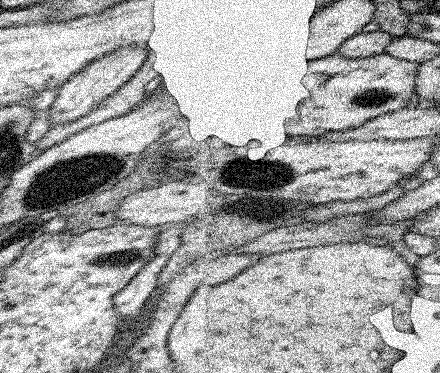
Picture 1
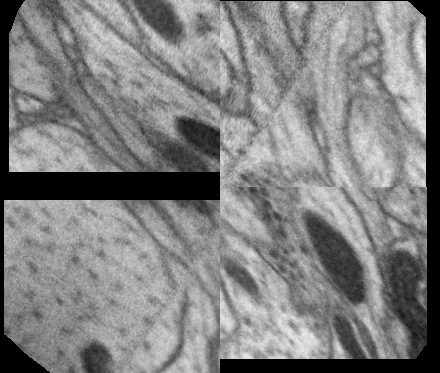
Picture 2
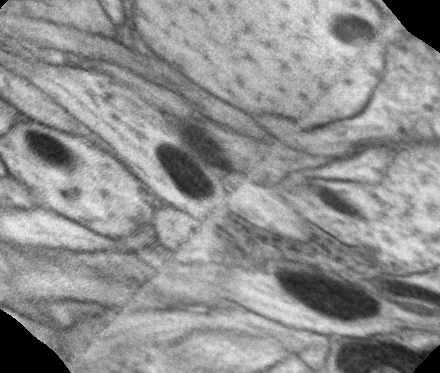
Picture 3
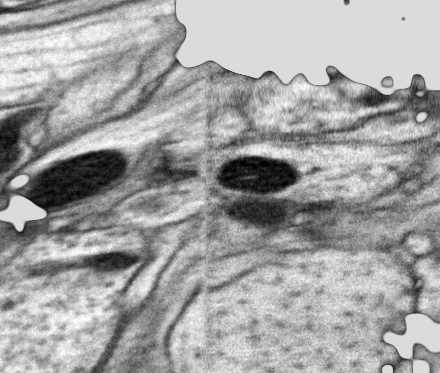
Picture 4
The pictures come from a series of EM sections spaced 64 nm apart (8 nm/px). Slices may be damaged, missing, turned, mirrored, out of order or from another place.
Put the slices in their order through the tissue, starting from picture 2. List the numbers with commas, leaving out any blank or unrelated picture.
2, 3, 1, 4

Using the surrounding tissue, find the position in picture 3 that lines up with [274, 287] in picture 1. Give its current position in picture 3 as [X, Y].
[249, 76]

